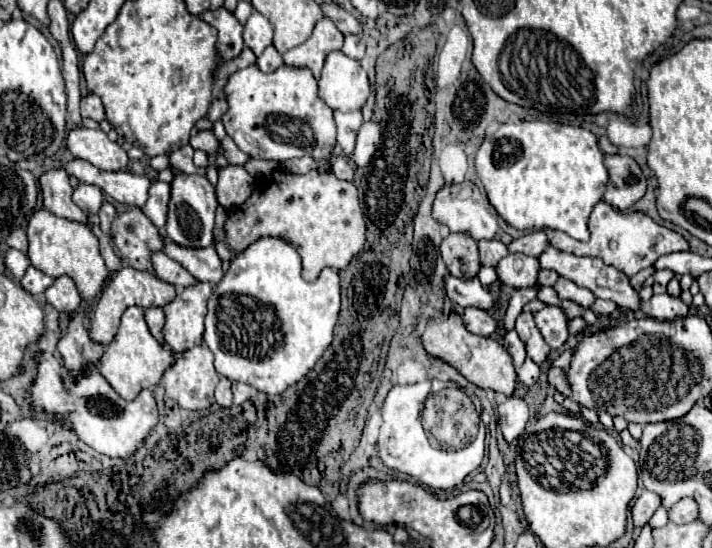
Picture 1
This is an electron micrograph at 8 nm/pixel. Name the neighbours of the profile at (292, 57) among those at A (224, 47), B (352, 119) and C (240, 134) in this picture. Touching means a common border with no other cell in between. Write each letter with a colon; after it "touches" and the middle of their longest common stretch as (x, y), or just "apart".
A: apart
B: apart
C: touches (303, 67)

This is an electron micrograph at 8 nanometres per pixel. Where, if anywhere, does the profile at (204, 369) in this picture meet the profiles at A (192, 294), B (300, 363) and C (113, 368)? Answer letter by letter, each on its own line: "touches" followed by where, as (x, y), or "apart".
A: touches (186, 348)
B: touches (213, 358)
C: touches (167, 366)

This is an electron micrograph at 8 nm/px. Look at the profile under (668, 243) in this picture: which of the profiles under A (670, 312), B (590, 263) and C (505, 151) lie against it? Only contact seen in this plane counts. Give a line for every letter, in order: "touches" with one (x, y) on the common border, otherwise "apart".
A: apart
B: touches (591, 256)
C: touches (587, 227)

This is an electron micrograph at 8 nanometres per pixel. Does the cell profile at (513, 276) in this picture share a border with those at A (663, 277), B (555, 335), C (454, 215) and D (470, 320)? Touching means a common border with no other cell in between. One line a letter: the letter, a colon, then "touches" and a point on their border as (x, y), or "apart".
A: apart
B: apart
C: apart
D: apart

